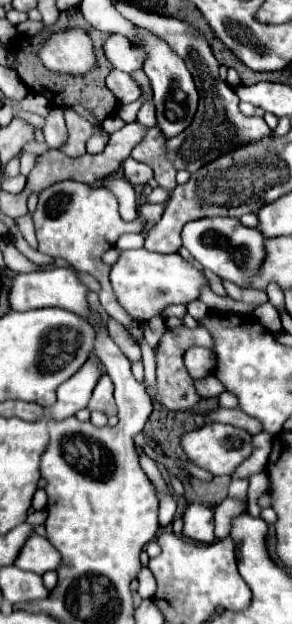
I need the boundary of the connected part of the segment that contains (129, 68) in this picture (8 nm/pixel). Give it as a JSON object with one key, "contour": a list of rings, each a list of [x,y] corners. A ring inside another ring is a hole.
{"contour":[[[121,34],[110,35],[103,48],[112,66],[128,74],[141,69],[146,58],[145,51],[131,47],[131,44]]]}

